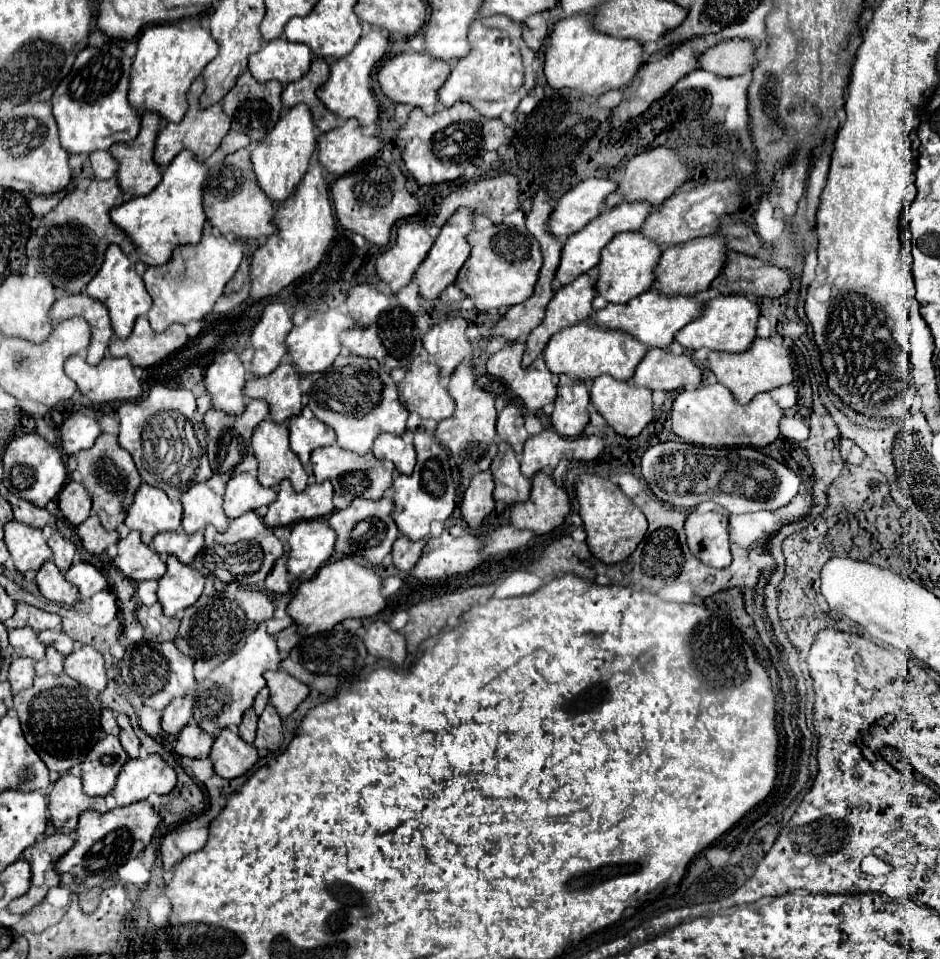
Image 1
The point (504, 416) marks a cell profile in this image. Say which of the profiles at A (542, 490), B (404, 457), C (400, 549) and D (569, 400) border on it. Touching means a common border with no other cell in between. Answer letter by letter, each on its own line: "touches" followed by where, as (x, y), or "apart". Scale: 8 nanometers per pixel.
A: apart
B: apart
C: apart
D: apart

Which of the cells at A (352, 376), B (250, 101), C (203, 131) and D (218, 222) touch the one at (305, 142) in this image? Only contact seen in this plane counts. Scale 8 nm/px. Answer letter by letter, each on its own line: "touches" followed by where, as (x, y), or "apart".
A: apart
B: touches (270, 130)
C: apart
D: touches (257, 181)

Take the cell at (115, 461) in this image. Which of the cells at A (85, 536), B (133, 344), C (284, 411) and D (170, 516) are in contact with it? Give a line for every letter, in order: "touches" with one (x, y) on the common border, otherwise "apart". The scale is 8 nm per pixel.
A: touches (102, 525)
B: apart
C: apart
D: touches (131, 503)

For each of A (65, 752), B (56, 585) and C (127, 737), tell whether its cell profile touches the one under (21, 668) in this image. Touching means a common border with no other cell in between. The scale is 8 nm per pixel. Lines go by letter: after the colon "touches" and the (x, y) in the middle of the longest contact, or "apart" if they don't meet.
A: touches (27, 687)
B: apart
C: apart

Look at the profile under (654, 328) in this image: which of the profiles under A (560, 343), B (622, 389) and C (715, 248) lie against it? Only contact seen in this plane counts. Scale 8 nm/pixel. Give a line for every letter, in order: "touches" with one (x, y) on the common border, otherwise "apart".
A: touches (619, 330)
B: apart
C: touches (673, 295)

